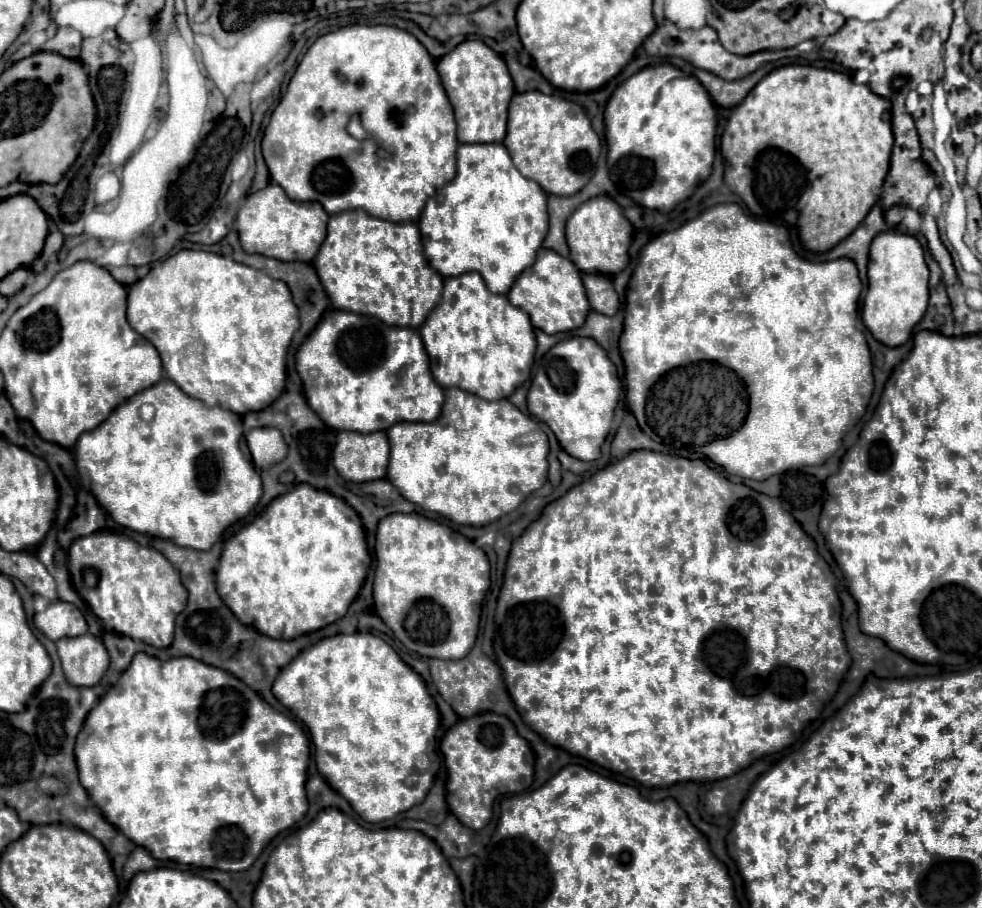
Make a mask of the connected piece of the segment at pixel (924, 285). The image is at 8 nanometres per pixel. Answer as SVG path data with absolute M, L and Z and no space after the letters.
M884 231L874 237L868 263L868 293L862 307L862 321L874 339L888 347L908 341L914 325L928 309L928 277L924 249L916 237L900 231Z

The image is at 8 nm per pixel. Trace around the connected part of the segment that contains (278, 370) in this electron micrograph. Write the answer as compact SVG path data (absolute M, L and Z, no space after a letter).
M184 249L184 251L178 251L176 255L156 263L150 273L140 279L138 283L134 283L130 289L128 289L128 323L132 325L132 329L136 329L142 337L146 337L148 341L152 341L152 345L158 349L160 357L162 357L162 363L164 363L164 369L168 371L170 379L184 391L188 393L190 397L196 397L200 401L204 401L206 405L220 405L222 409L228 409L228 411L234 411L238 415L244 415L248 411L260 411L260 409L266 409L268 405L272 405L272 401L276 401L276 397L284 391L284 385L286 385L286 351L288 351L288 345L294 337L294 333L298 331L300 327L300 319L298 319L298 309L292 301L292 295L290 295L290 289L284 281L278 281L278 279L272 279L268 277L266 273L258 271L258 269L252 269L248 265L242 265L234 259L228 259L228 257L222 257L218 253L208 253L208 251L190 251L190 249Z

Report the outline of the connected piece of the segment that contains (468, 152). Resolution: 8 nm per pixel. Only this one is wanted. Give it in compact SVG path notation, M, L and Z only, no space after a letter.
M502 143L460 145L456 177L428 199L418 221L426 259L442 277L456 277L460 273L476 271L484 277L492 293L508 293L512 281L516 281L516 277L528 269L528 265L532 265L536 251L548 233L548 195L544 189L540 189L540 185L536 185L536 181L522 177Z

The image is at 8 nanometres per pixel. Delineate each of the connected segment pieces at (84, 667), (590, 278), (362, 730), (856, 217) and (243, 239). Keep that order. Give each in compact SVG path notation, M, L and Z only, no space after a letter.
M92 633L56 641L66 679L76 687L94 687L108 669L108 651Z
M586 273L582 279L592 309L602 315L616 315L620 307L620 299L618 293L614 291L612 279L608 275L598 275L598 273L596 275Z
M368 632L326 637L304 649L280 671L272 693L306 723L316 749L314 757L320 775L332 789L348 799L352 809L364 821L378 823L392 819L394 815L424 801L432 787L434 775L440 769L440 759L430 753L440 713L426 689L424 679L410 669L384 639Z
M786 65L786 67L774 69L772 73L768 73L756 85L756 89L752 89L752 93L748 93L748 97L740 105L734 107L732 117L730 117L724 133L722 133L720 151L722 151L724 159L730 161L730 163L726 163L724 181L746 203L746 207L752 211L752 215L762 219L762 221L770 221L770 223L778 223L778 225L796 225L798 231L800 231L802 245L810 251L820 253L820 251L832 249L844 237L848 237L856 229L856 225L860 225L860 221L866 217L870 207L878 201L884 177L890 169L892 145L894 145L894 135L892 135L892 117L890 117L890 101L888 99L872 93L868 85L856 85L844 73L836 73L836 71L830 71L830 69L818 69L818 67L808 67L808 65Z
M270 183L268 187L246 197L246 203L242 205L238 213L236 225L238 225L240 243L246 253L260 253L280 261L310 263L316 257L326 237L328 219L330 215L324 211L320 203L316 201L296 203L288 199L288 195L284 193L284 189L280 189L280 185Z

